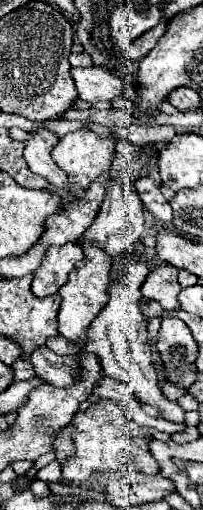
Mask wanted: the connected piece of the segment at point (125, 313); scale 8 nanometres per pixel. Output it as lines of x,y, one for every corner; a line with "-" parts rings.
141,260
133,262
121,270
121,278
109,284
109,302
99,312
99,316
89,326
89,344
85,352
91,352
99,358
101,370
105,376
129,384
143,404
151,404
161,408
161,416
173,422
183,422
185,410
177,402
169,402
161,396
161,388
157,384
157,370
151,362
151,348
147,344
147,320
141,314
139,298
141,298
141,284
147,278
151,266
143,264

